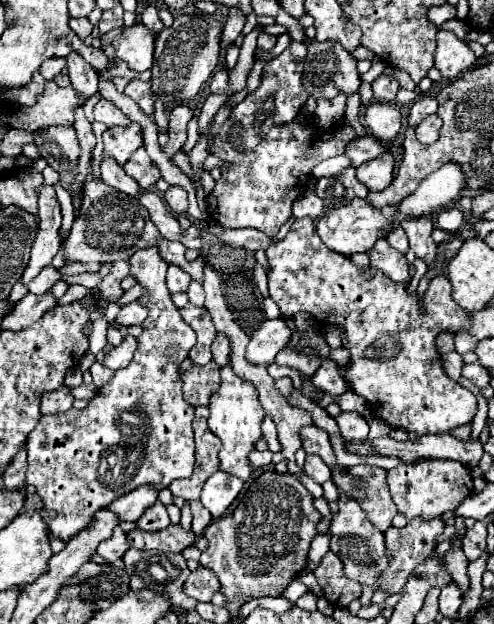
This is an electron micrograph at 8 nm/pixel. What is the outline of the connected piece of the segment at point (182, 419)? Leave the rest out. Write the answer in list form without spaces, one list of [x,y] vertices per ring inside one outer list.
[[[144,248],[144,250],[136,250],[132,254],[132,258],[128,260],[130,262],[130,276],[144,288],[144,294],[140,296],[140,304],[148,310],[148,318],[142,322],[142,328],[144,332],[140,334],[138,338],[138,348],[134,352],[134,358],[132,362],[122,368],[122,370],[116,370],[112,380],[108,384],[104,384],[98,392],[98,398],[94,398],[84,410],[68,410],[64,414],[54,414],[54,416],[42,416],[40,422],[36,424],[36,428],[28,434],[28,470],[26,470],[26,484],[34,484],[36,486],[36,492],[38,496],[42,498],[42,510],[46,512],[56,512],[56,516],[44,516],[44,522],[48,522],[48,528],[52,532],[52,536],[68,542],[72,536],[76,536],[76,532],[80,532],[86,524],[90,524],[92,516],[102,508],[102,506],[108,506],[114,498],[118,496],[124,496],[128,492],[132,492],[134,488],[142,486],[142,484],[152,484],[156,490],[162,490],[162,488],[168,488],[172,480],[178,480],[178,478],[188,478],[192,474],[192,468],[194,468],[194,432],[192,432],[192,420],[194,420],[194,406],[188,404],[182,396],[182,380],[180,380],[180,364],[188,358],[188,352],[190,348],[194,346],[196,342],[196,336],[192,332],[192,328],[188,328],[188,324],[184,324],[178,308],[172,304],[170,300],[170,292],[166,288],[166,268],[168,264],[164,260],[160,260],[160,256],[156,256],[156,248]]]

